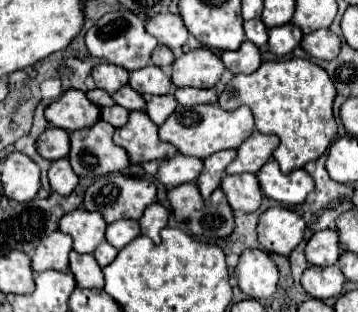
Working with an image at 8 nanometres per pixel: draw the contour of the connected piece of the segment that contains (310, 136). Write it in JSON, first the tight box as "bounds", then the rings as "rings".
{"bounds":[218,58,336,174],"rings":[[[290,58],[282,62],[262,62],[252,74],[236,74],[218,98],[224,110],[248,106],[254,114],[256,128],[264,134],[276,134],[280,146],[274,150],[274,160],[282,174],[302,168],[310,160],[318,160],[336,138],[336,120],[332,116],[332,102],[336,88],[332,80],[310,60]]]}

